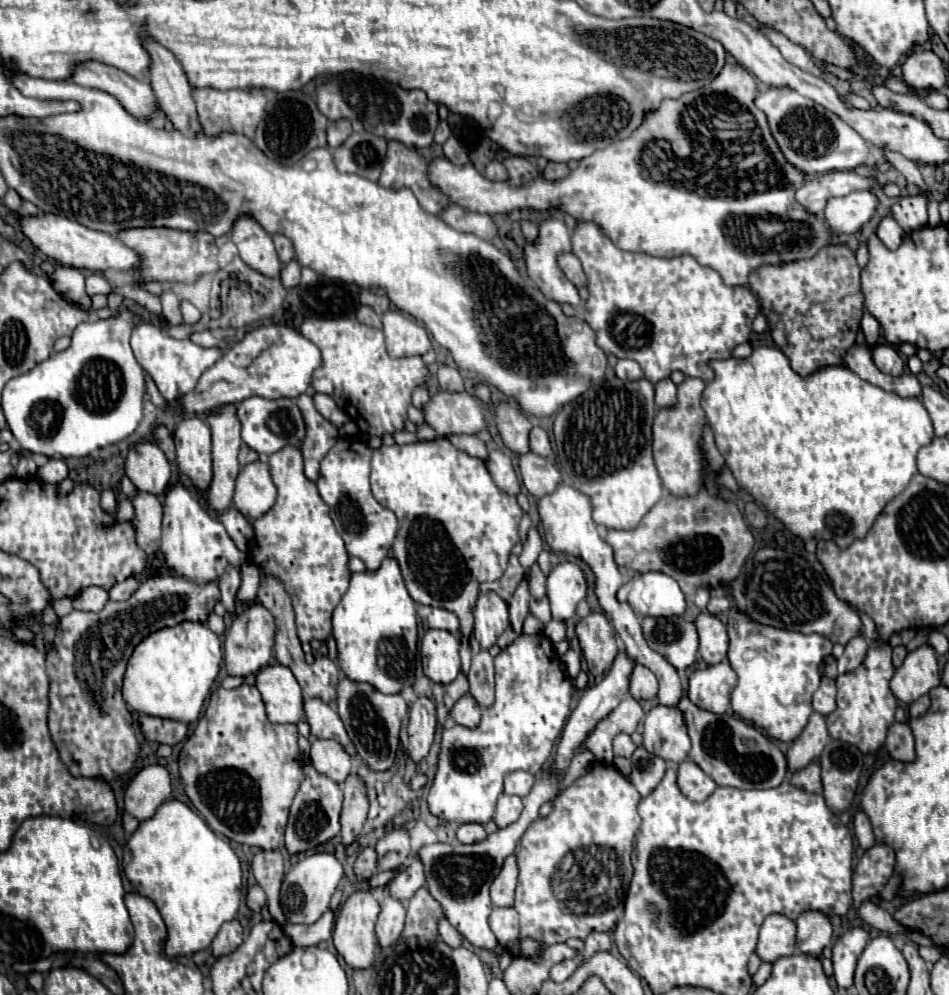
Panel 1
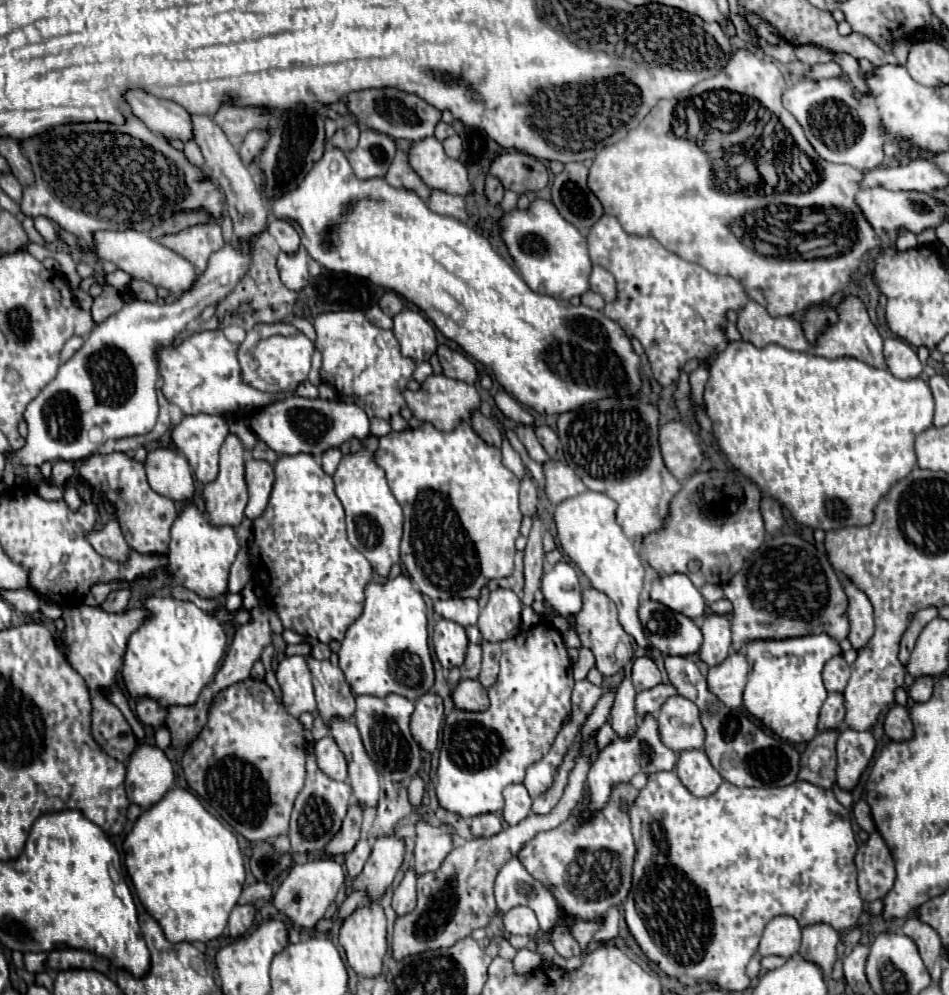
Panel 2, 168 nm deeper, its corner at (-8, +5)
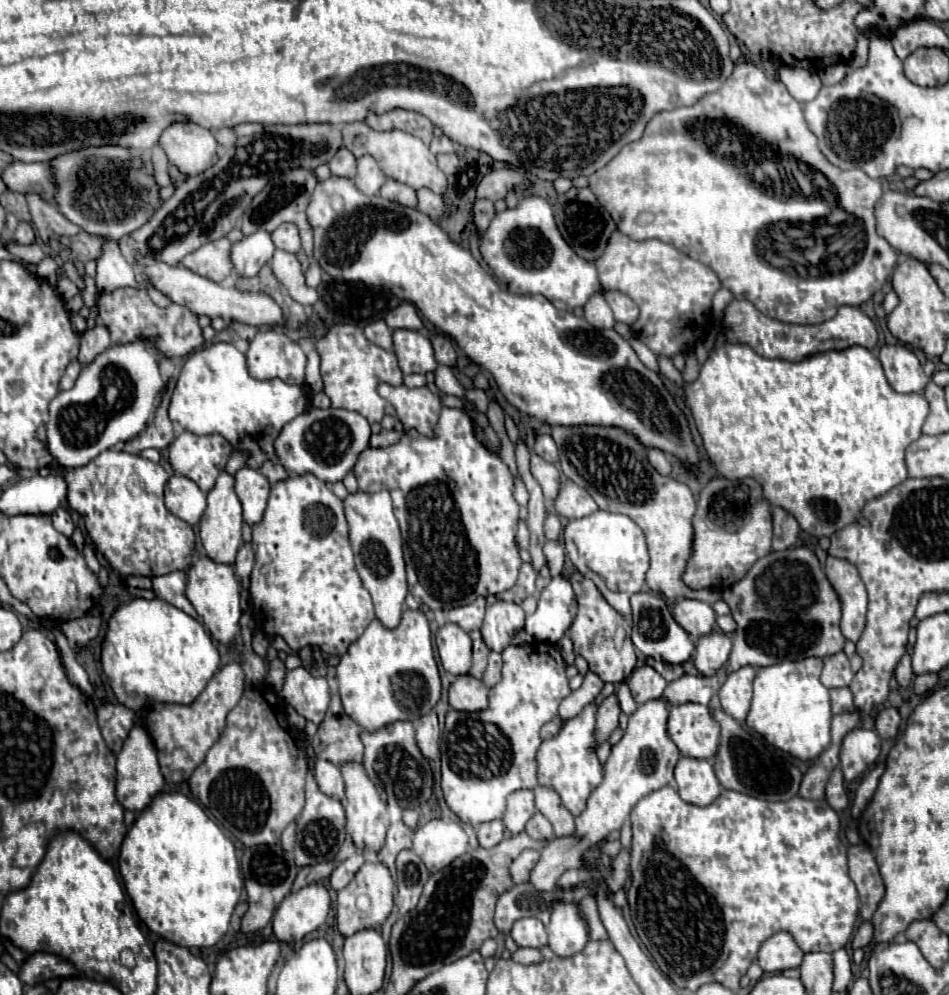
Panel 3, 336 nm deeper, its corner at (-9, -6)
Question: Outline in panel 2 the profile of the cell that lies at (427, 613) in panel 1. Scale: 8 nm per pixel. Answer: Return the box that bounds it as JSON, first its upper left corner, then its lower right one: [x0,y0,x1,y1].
[434,598,480,626]

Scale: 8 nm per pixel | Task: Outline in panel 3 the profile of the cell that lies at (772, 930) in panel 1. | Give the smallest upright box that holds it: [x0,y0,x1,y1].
[757,931,803,973]

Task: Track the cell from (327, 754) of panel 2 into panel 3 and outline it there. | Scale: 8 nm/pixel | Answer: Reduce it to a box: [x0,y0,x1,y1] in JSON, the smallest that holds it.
[315,759,345,801]

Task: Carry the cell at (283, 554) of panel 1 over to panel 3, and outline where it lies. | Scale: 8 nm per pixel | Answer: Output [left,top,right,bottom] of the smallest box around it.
[249,475,375,655]

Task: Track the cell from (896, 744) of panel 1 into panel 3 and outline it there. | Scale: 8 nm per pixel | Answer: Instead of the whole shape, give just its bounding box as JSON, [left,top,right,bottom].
[875,709,901,739]

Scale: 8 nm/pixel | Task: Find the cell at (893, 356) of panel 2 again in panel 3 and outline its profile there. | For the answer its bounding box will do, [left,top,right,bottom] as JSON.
[879,345,929,393]

